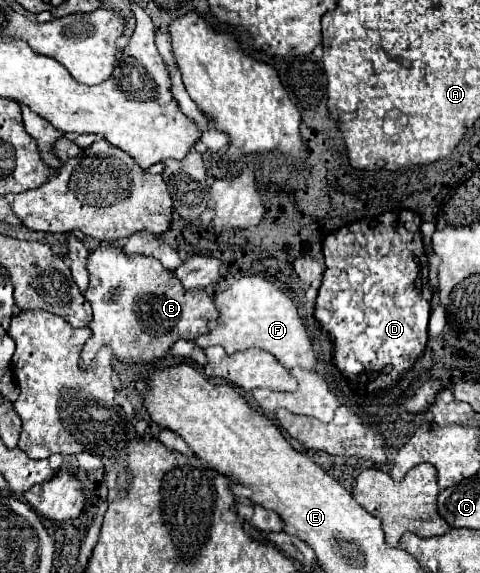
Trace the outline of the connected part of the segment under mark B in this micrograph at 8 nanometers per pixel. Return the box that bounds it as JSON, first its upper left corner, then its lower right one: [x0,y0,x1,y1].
[79,247,217,371]

